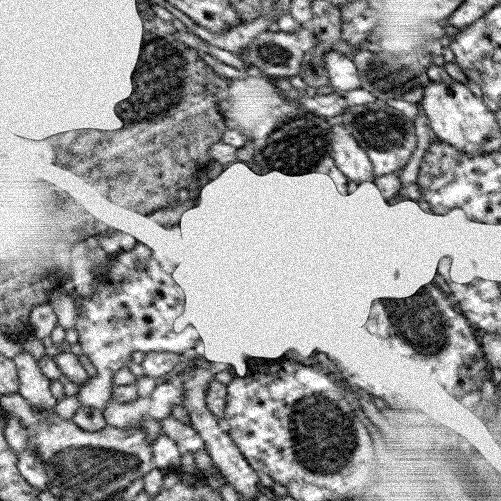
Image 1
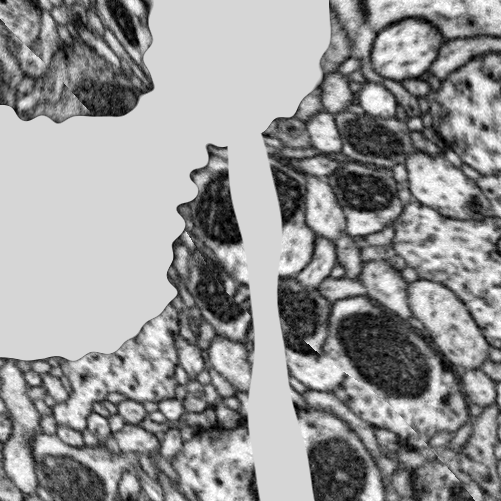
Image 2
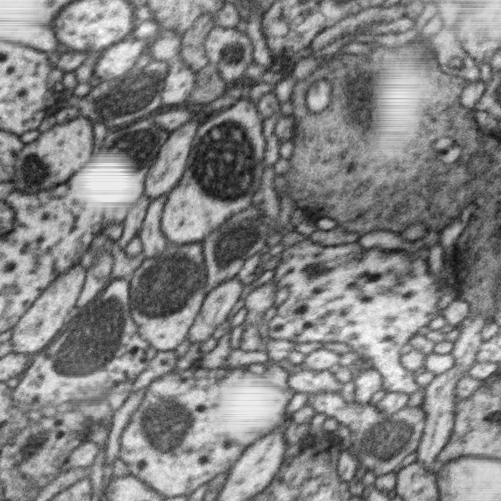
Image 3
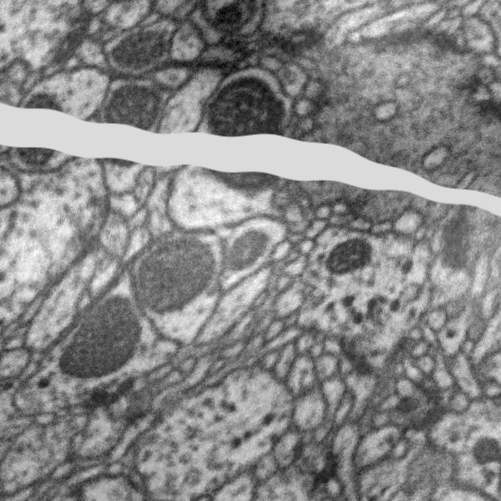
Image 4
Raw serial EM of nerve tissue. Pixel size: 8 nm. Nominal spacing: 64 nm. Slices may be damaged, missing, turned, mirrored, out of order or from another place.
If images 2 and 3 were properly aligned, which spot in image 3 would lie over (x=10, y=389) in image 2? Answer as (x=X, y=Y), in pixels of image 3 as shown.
(x=466, y=360)

